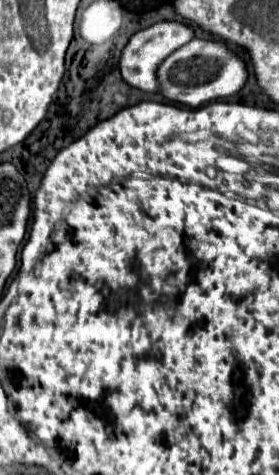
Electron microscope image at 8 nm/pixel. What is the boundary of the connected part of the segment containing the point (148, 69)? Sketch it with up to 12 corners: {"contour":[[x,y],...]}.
{"contour":[[162,21],[134,33],[120,55],[122,79],[158,89],[156,67],[194,31]]}

